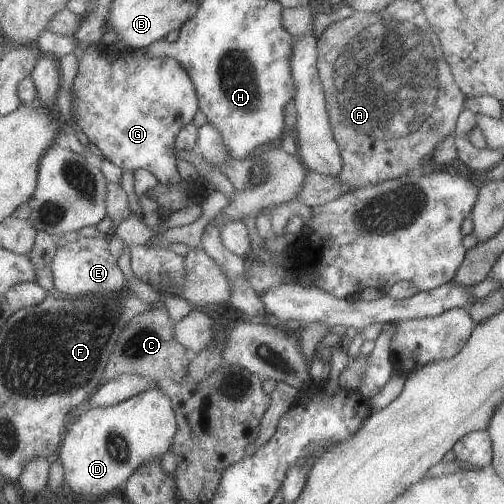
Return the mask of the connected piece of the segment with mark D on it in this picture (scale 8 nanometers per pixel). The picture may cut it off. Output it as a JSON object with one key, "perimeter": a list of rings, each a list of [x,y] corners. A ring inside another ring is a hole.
{"perimeter":[[[160,388],[146,390],[113,406],[91,407],[74,420],[64,437],[58,461],[64,469],[66,490],[77,499],[104,499],[109,495],[124,493],[127,481],[137,469],[168,454],[167,450],[172,447],[178,431],[178,418],[172,397]]]}

